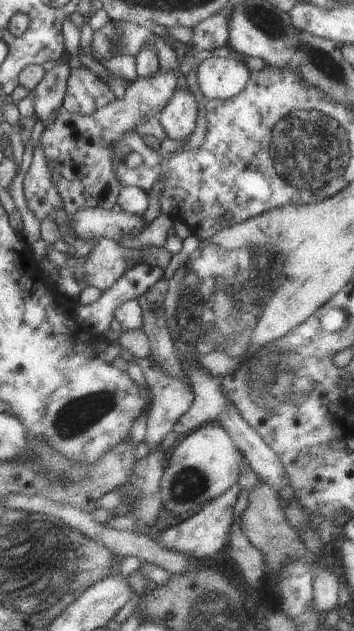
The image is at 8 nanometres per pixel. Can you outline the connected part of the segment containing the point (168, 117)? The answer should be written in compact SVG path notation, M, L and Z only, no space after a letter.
M188 87L185 90L177 89L157 117L169 139L173 141L188 139L195 129L197 117L195 96Z

